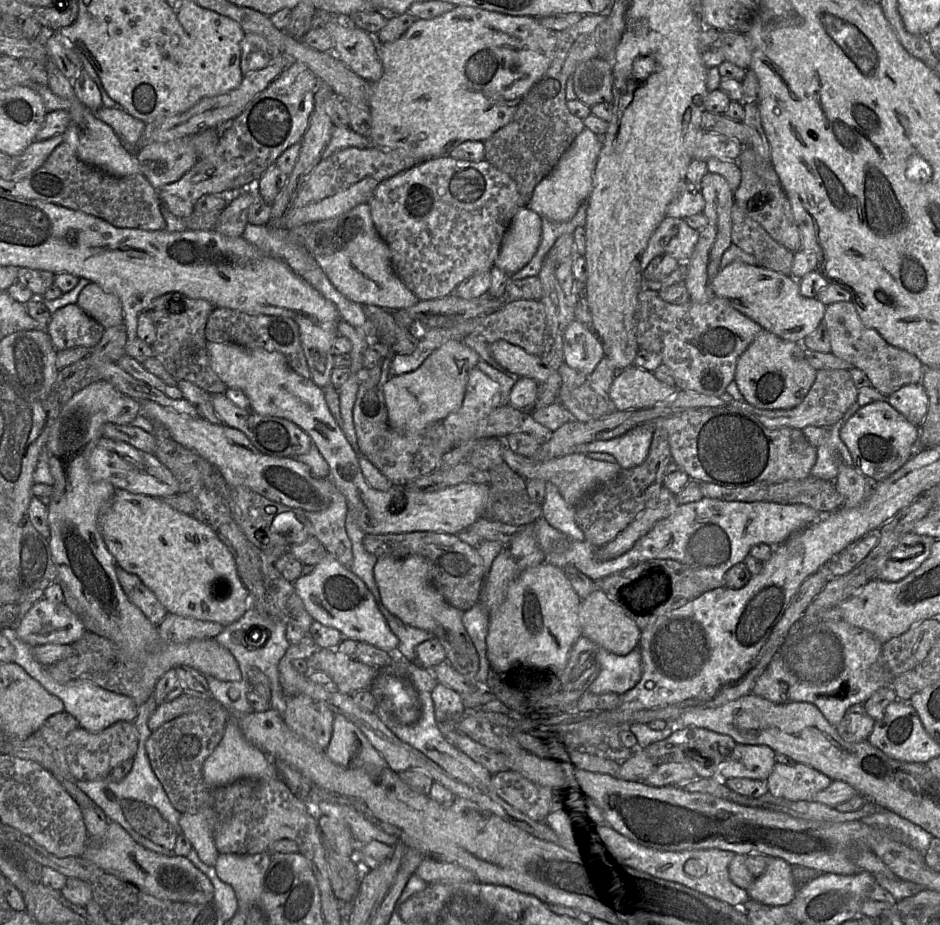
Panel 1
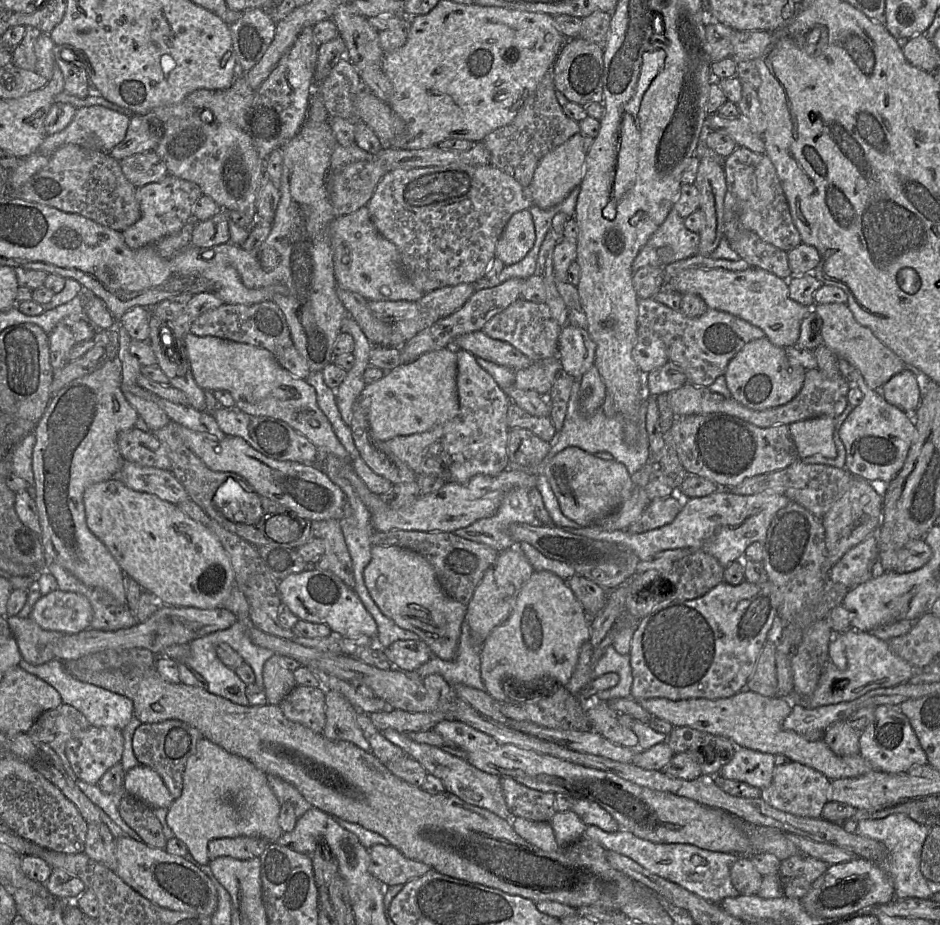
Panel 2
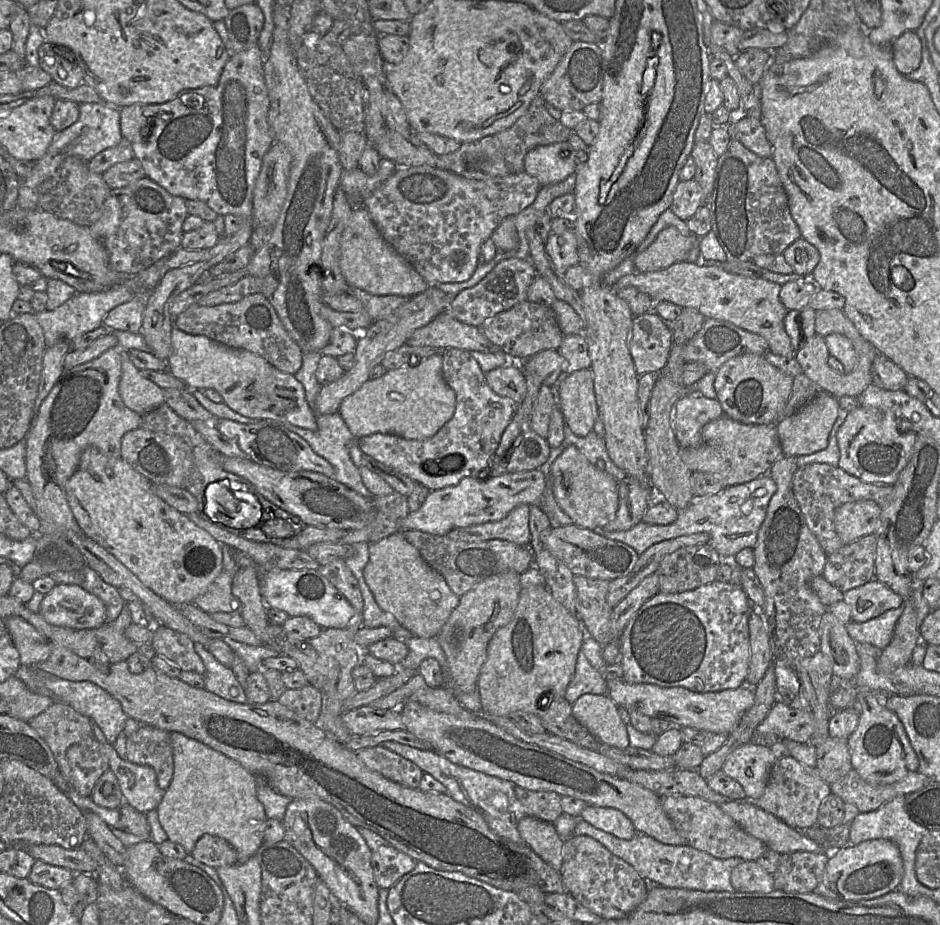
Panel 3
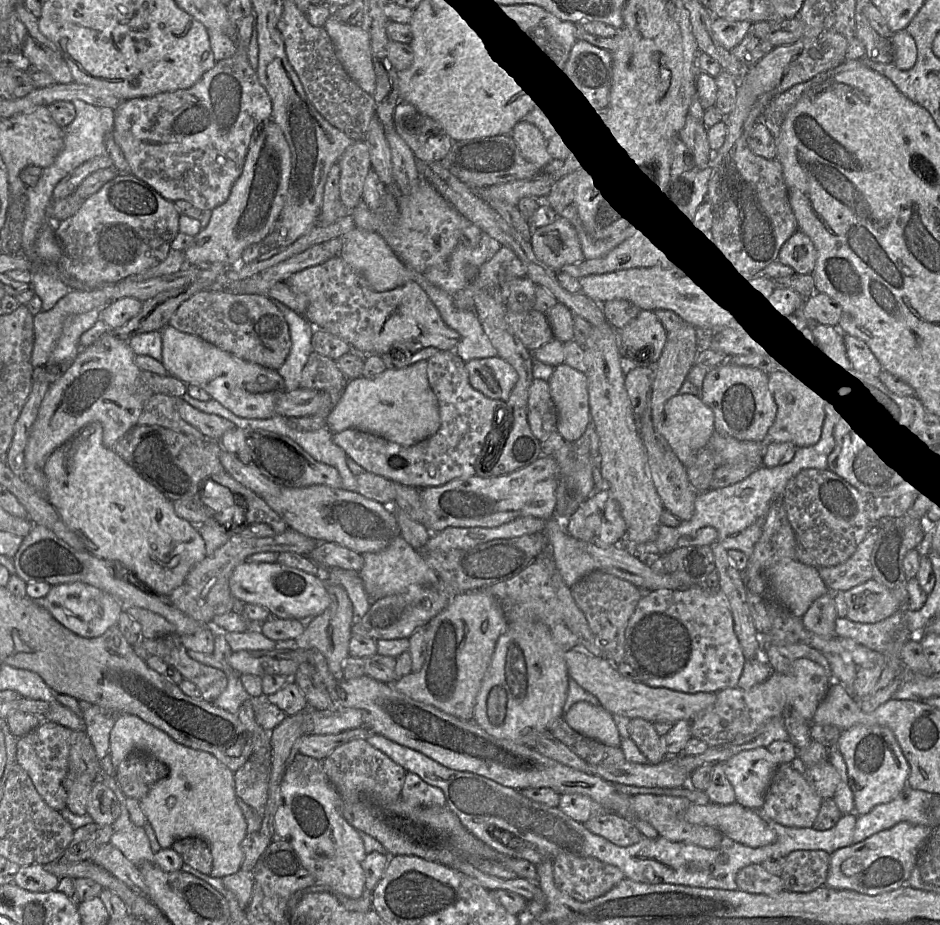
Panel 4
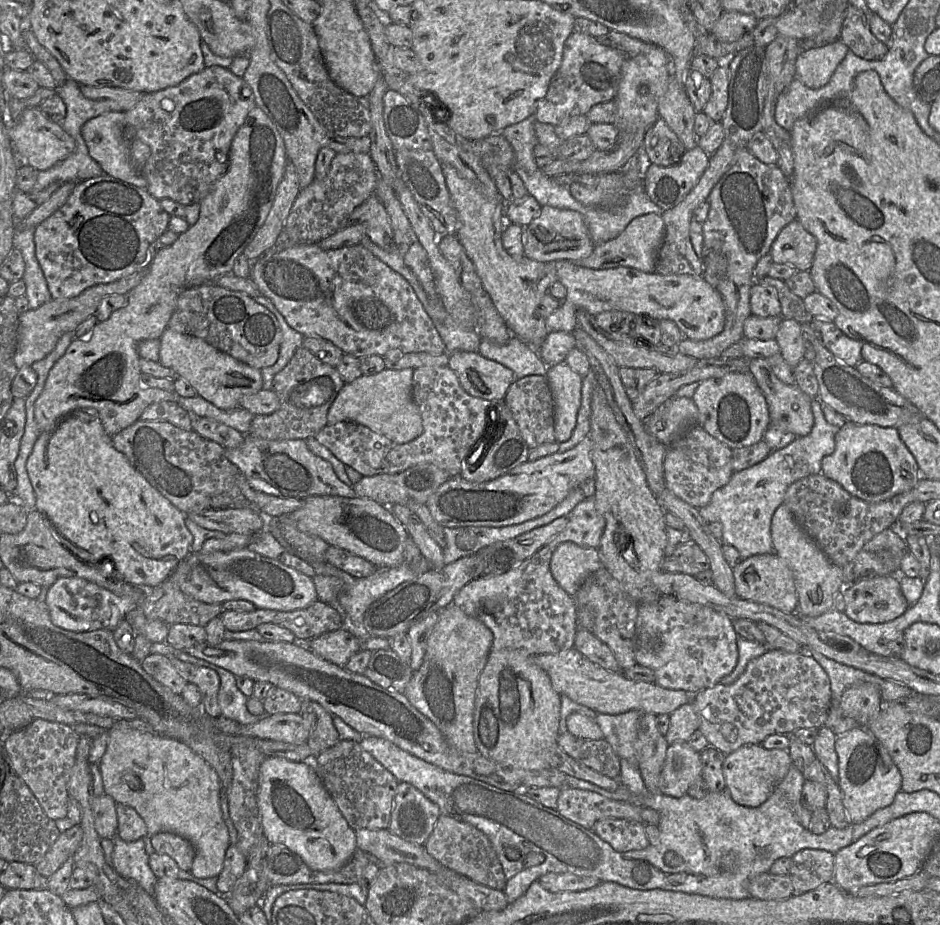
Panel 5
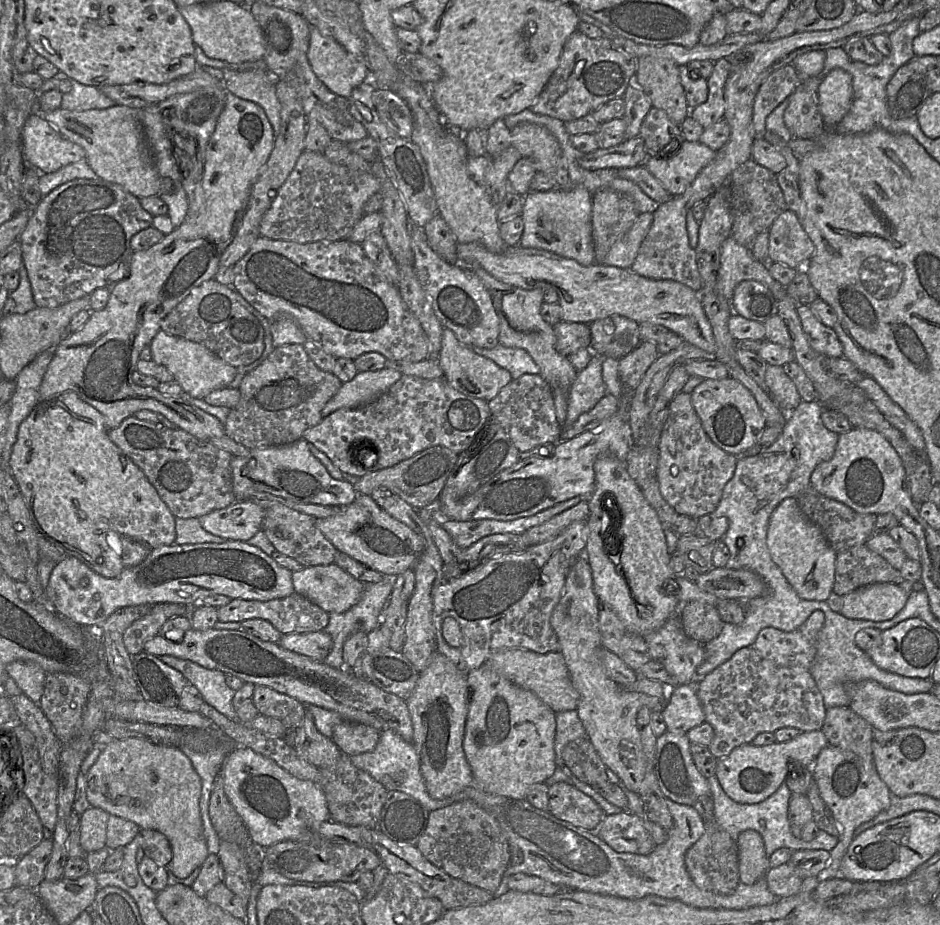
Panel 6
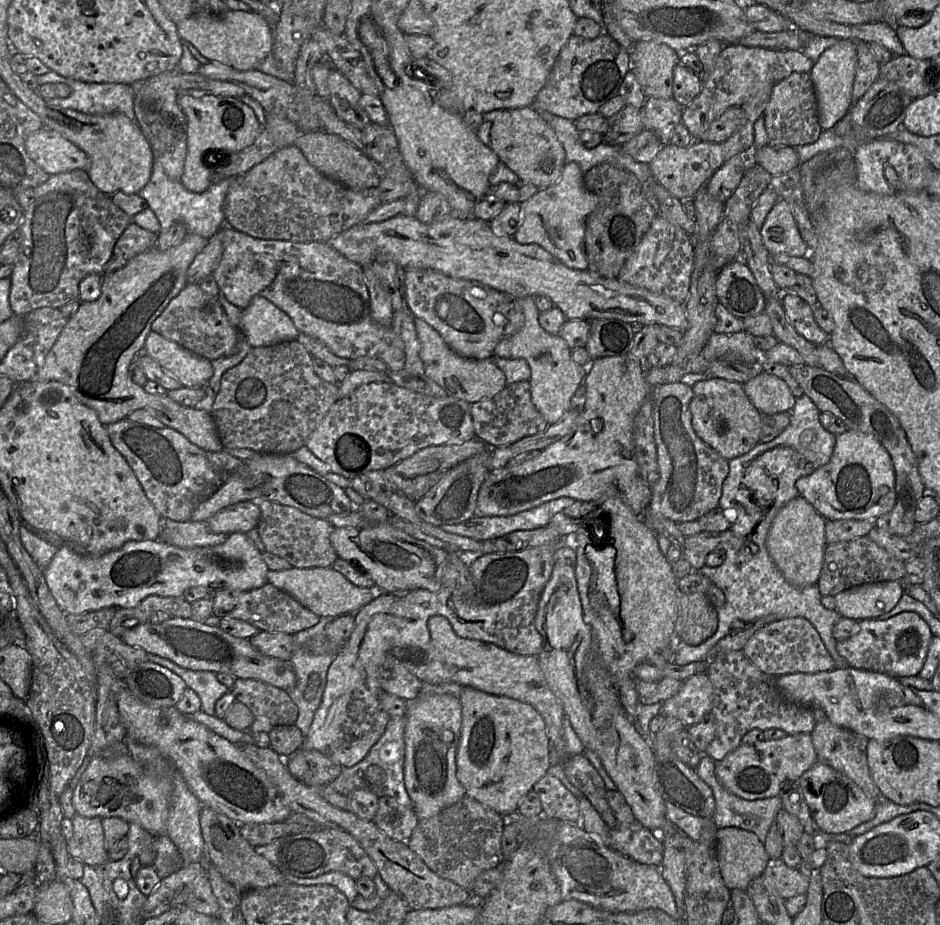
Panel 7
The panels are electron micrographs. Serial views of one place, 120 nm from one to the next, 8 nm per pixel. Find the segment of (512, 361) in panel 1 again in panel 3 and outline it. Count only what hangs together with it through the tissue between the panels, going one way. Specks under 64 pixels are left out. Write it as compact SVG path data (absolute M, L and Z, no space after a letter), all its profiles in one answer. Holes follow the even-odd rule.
M447 312L439 314L427 325L415 330L406 345L439 349L457 348L484 353L501 351L485 336L481 327L465 324Z

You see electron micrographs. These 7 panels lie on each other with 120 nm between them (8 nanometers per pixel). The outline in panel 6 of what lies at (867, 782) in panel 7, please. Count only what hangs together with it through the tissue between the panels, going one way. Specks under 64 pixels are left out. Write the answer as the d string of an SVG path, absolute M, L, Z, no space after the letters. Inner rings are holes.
M848 706L826 709L821 728L828 745L872 762L873 727Z

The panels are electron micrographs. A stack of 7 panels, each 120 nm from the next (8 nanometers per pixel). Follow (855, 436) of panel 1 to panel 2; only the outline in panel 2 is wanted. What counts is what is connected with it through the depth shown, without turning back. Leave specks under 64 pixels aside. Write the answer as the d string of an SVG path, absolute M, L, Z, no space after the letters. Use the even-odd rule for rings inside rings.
M857 369L852 372L851 385L862 391L863 399L840 428L840 439L846 449L845 469L872 485L888 484L900 472L906 461L916 438L916 424L911 415L888 403L880 391L870 389Z

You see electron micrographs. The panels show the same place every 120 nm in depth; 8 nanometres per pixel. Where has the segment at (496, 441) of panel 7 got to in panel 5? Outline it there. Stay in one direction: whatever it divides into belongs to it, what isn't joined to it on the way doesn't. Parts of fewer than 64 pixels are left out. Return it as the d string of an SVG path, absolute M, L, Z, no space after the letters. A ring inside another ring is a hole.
M530 375L515 380L509 387L503 401L510 409L522 437L531 450L556 441L555 403L549 381L543 375Z

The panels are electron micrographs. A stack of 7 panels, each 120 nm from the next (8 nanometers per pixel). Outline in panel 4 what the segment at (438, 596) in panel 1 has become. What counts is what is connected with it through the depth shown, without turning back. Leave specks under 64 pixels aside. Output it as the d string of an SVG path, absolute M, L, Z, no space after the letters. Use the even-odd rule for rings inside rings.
M402 535L397 536L383 550L362 555L364 566L359 572L359 576L372 601L401 593L411 584L428 583L437 585L440 581L437 573L426 563L421 553L408 544Z

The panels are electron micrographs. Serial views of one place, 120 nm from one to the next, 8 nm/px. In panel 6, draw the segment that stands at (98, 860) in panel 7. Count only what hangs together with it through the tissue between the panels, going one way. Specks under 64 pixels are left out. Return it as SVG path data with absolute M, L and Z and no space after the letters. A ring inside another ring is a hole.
M90 807L80 815L80 844L86 853L98 851L106 846L109 816L108 812L96 807Z

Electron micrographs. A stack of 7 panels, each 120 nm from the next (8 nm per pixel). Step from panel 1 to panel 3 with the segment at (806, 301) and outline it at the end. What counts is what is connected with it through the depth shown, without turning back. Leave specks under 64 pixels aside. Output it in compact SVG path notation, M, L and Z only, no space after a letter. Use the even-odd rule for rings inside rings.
M679 262L668 268L635 272L620 278L613 289L633 286L648 294L654 302L669 301L682 308L693 308L707 318L726 321L746 331L765 338L771 353L790 357L795 356L791 339L784 327L788 309L779 298L781 285L761 278L732 274L723 269L707 265L705 262Z

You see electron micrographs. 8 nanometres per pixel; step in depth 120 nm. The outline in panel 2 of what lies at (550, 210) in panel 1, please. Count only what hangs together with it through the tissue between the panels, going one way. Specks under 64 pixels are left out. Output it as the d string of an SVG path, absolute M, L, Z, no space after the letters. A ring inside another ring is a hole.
M577 133L564 144L556 147L539 161L533 175L530 190L533 204L542 209L550 209L564 201L570 192L582 181L587 152L584 150L583 135Z

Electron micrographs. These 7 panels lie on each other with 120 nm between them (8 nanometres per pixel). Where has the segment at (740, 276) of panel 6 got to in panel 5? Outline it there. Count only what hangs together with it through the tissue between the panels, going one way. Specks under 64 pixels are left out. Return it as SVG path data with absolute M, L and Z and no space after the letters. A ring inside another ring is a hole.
M767 275L755 281L758 284L776 288L781 304L781 315L785 319L793 319L800 324L811 323L814 317L806 310L804 300L792 293L783 280Z

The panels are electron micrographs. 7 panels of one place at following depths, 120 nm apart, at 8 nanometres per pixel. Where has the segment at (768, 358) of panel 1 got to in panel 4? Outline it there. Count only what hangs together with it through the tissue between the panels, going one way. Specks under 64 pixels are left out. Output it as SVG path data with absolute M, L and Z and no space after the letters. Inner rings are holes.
M719 365L709 370L701 389L701 400L714 413L715 432L740 441L767 442L769 428L776 419L777 405L769 389L766 373L745 366Z

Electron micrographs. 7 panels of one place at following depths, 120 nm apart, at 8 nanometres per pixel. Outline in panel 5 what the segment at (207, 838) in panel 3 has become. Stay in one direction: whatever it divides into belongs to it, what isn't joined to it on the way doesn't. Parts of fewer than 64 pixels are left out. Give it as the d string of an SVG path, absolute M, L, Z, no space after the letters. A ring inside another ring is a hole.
M159 832L152 835L150 841L155 853L170 856L180 870L190 871L196 851L188 840L171 832Z

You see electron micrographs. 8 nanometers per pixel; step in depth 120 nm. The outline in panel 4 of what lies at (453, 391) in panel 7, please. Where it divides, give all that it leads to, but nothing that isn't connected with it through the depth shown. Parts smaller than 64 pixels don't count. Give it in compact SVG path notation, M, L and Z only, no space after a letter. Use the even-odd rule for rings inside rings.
M500 357L466 362L470 384L485 396L506 402L518 381L514 367Z

